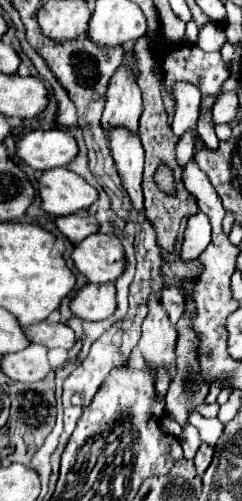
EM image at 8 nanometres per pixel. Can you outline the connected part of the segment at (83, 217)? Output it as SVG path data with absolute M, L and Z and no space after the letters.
M79 211L73 215L63 215L63 217L55 217L55 225L57 229L73 243L81 243L81 239L85 239L91 233L97 233L99 227L95 223L87 223L87 213Z

